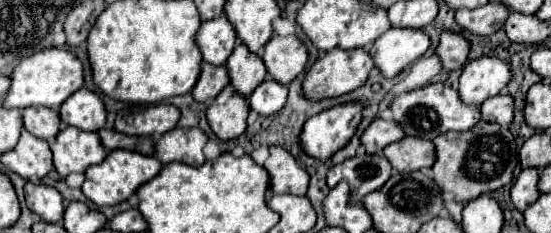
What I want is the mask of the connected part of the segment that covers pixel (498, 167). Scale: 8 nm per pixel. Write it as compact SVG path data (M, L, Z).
M479 121L469 131L447 131L435 141L437 161L433 165L433 181L443 193L453 193L455 201L467 203L479 195L487 195L511 183L517 167L517 147L509 127Z

